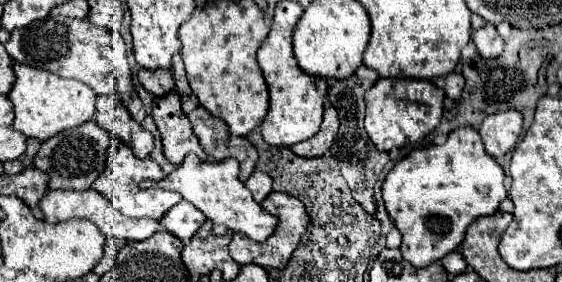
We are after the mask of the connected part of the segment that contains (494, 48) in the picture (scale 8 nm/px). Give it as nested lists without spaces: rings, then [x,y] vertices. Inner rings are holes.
[[[486,24],[480,30],[474,30],[472,40],[474,40],[480,56],[486,58],[486,60],[498,58],[504,52],[504,40],[502,40],[502,36],[496,32],[496,28],[492,24]]]

